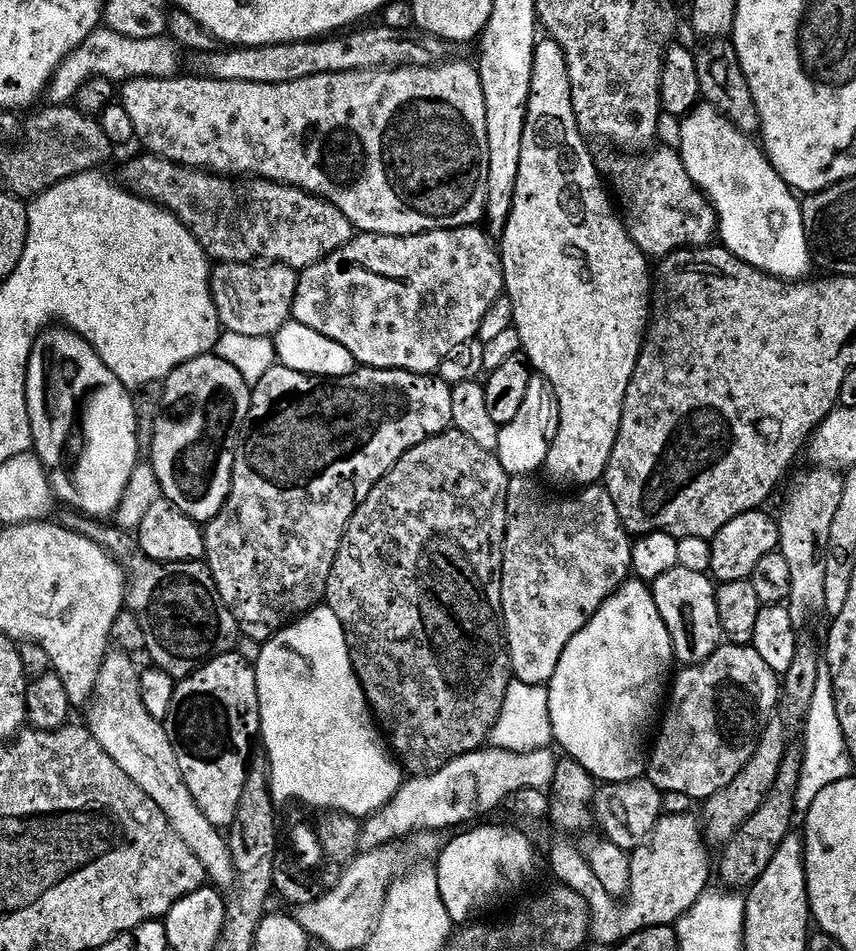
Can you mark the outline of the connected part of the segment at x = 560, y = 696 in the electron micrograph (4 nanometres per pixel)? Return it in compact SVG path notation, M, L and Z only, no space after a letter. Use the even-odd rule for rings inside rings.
M629 578L611 596L605 598L602 607L570 638L546 685L555 743L560 743L568 751L565 752L567 759L577 760L593 780L604 784L628 784L645 775L648 731L651 730L652 723L653 728L657 723L658 713L665 703L666 693L674 676L672 640L654 640L652 632L660 628L656 620L660 611L652 596L651 587L644 583L643 579ZM636 715L644 717L636 720Z

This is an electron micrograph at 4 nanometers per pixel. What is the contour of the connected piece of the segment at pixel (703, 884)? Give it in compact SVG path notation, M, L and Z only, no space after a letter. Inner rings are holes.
M661 815L647 840L637 848L631 849L630 852L629 888L622 906L622 924L627 933L675 925L683 913L693 908L696 899L703 896L709 887L707 847L709 848L709 845L706 843L702 824L700 826L694 817Z

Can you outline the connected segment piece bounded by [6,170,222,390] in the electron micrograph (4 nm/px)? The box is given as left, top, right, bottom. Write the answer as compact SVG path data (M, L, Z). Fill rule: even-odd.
M100 170L80 172L68 180L58 182L53 188L47 188L28 204L28 241L14 274L6 284L12 288L40 288L40 312L44 316L62 318L72 316L72 312L76 312L76 316L80 316L80 312L84 312L84 316L100 316L100 332L112 332L112 355L107 358L110 370L129 390L137 390L136 388L142 387L143 384L152 384L155 380L163 382L178 366L198 356L209 355L221 336L222 317L212 296L210 281L213 279L214 268L212 264L208 265L208 256L204 253L197 235L183 224L175 212L161 207L153 199L137 195L115 180L116 185L114 181L107 180L102 173ZM152 284L156 284L156 300L152 300Z

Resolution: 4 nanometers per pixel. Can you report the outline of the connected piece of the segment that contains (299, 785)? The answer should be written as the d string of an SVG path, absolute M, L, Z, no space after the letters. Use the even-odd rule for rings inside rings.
M320 606L293 619L276 635L263 641L261 648L264 649L254 660L255 707L260 711L258 740L268 751L267 775L273 801L301 800L312 808L324 808L325 813L367 818L396 794L402 783L402 772L382 743L368 699L364 697L364 687L351 662L348 638L338 614L332 608Z

